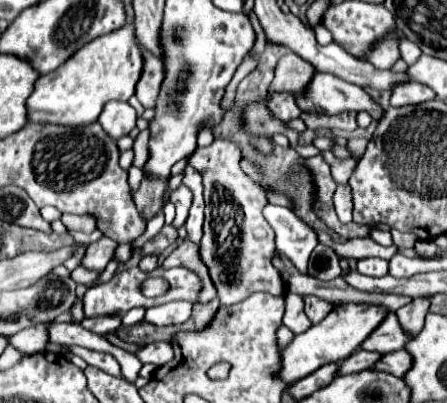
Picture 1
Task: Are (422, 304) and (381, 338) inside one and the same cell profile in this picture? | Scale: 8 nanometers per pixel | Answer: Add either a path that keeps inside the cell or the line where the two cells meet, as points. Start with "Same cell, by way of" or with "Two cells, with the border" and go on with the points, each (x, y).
Two cells, with the border (396, 313), (397, 318), (401, 323), (401, 326), (404, 327), (406, 331), (409, 331), (409, 334), (412, 334), (414, 337)

